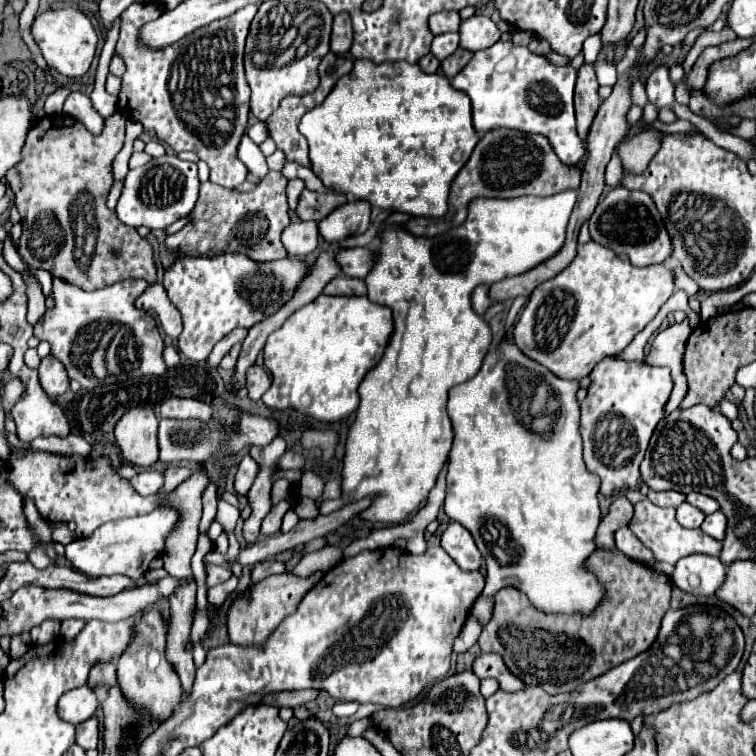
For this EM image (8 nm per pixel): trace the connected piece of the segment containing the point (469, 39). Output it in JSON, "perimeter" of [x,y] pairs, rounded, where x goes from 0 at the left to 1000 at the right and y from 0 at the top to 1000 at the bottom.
{"perimeter":[[[630,19],[619,26],[611,26],[608,32],[608,61],[622,69],[643,66],[653,61],[659,53],[661,53],[661,40],[643,21]]]}

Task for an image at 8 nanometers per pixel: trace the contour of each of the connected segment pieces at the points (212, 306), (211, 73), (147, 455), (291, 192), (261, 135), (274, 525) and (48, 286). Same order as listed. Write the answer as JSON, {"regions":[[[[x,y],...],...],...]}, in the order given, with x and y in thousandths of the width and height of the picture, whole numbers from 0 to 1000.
{"regions":[[[[288,336],[283,341],[233,341],[217,360],[222,394],[241,415],[241,442],[235,444],[238,466],[251,476],[272,476],[283,455],[310,434],[333,434],[352,418],[368,413],[392,386],[397,370],[410,360],[410,349],[397,341],[360,344],[341,349],[325,336]]],[[[212,3],[175,5],[161,19],[159,53],[153,58],[153,71],[167,82],[156,146],[169,159],[185,161],[190,172],[204,172],[230,201],[259,201],[278,220],[278,241],[296,249],[312,249],[328,233],[312,198],[325,175],[331,148],[331,116],[323,101],[323,56],[339,13],[339,8],[325,8],[304,24],[262,37],[214,66],[201,66],[183,56],[183,42],[193,29],[206,26],[217,11]]],[[[177,540],[167,545],[151,566],[161,606],[185,619],[209,611],[209,553],[201,540]]],[[[386,235],[386,238],[381,241],[378,257],[381,257],[381,270],[384,270],[384,278],[386,278],[386,280],[392,278],[392,272],[394,272],[394,262],[397,262],[397,257],[399,257],[399,251],[402,251],[402,249],[405,249],[402,238]]],[[[339,161],[336,167],[331,167],[325,177],[331,180],[331,185],[333,185],[336,190],[347,190],[347,188],[354,183],[354,172],[352,172],[349,161]]],[[[384,659],[384,661],[373,661],[373,664],[362,667],[362,669],[360,669],[360,675],[354,677],[354,683],[349,685],[344,704],[347,704],[349,709],[360,709],[360,706],[370,704],[373,685],[376,685],[376,680],[386,672],[386,667],[389,667],[389,659]]],[[[45,357],[45,362],[53,370],[53,378],[60,392],[61,409],[67,409],[70,406],[70,397],[67,394],[70,365],[60,357]]]]}

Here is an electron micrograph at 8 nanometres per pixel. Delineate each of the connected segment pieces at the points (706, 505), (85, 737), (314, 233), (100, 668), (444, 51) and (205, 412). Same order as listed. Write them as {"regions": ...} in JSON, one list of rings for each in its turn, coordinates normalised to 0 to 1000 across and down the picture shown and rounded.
{"regions":[[[[913,651],[913,653],[907,653],[907,664],[913,664],[915,669],[921,669],[921,672],[926,672],[931,680],[942,680],[942,677],[947,677],[947,675],[952,675],[952,669],[947,667],[947,661],[944,659],[939,659],[939,656],[931,656],[931,653],[918,653],[918,651]]],[[[122,947],[119,952],[108,955],[101,960],[101,981],[116,992],[116,989],[127,989],[132,979],[132,963],[130,963],[130,950]]],[[[384,294],[373,307],[373,323],[384,339],[405,339],[421,325],[421,296],[418,294]]],[[[127,878],[124,886],[119,886],[119,894],[116,894],[116,907],[124,910],[124,907],[153,907],[156,905],[156,897],[153,897],[153,884],[151,878]]],[[[601,42],[601,45],[582,45],[571,56],[571,71],[579,79],[587,79],[595,71],[601,71],[603,63],[606,63],[606,42]]],[[[225,526],[212,537],[214,553],[235,553],[235,556],[249,556],[249,553],[265,553],[265,556],[278,556],[280,540],[278,534],[257,526]]]]}

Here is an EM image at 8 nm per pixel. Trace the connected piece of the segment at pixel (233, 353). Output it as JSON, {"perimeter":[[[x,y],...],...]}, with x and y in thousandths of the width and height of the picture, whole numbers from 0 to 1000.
{"perimeter":[[[310,455],[310,460],[294,474],[294,479],[291,479],[291,487],[299,487],[299,489],[310,489],[310,481],[312,481],[312,476],[315,476],[315,466],[317,466],[320,460],[317,460],[317,455]]]}

